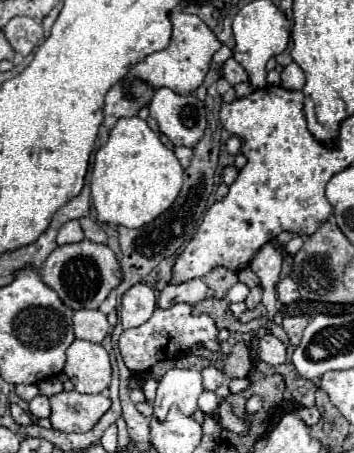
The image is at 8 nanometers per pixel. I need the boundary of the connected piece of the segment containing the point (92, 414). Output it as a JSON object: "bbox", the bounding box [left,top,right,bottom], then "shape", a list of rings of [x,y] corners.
{"bbox":[52,392,110,432],"shape":[[[60,392],[52,396],[52,428],[62,432],[88,432],[100,416],[110,408],[104,394]]]}

